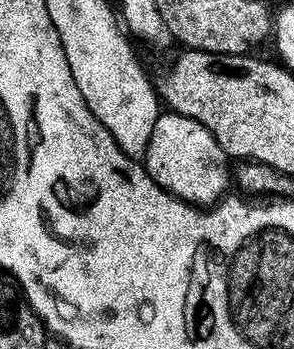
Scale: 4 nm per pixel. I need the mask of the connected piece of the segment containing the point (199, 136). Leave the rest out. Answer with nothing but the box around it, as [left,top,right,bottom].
[143,110,231,205]

